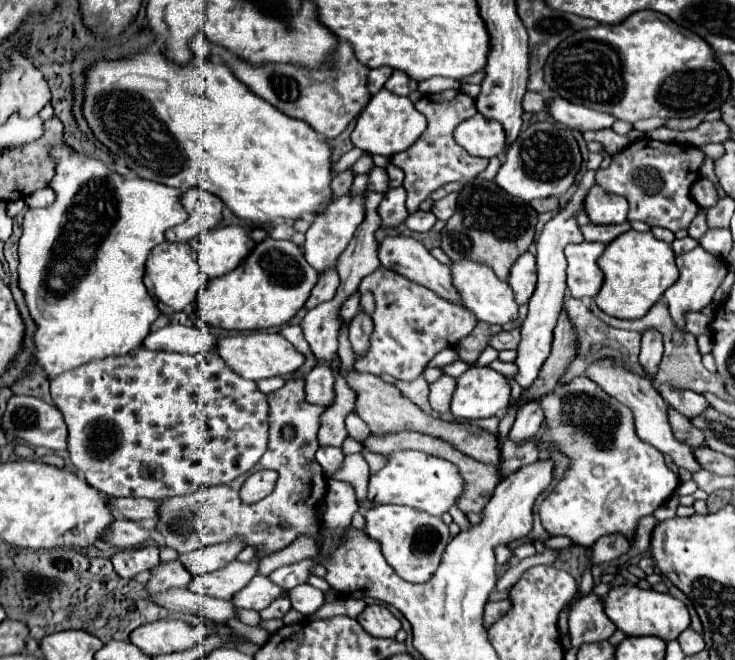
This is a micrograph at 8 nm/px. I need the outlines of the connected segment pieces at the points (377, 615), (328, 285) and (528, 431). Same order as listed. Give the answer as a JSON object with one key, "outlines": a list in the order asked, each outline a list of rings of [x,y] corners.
{"outlines":[[[[369,605],[365,607],[365,611],[357,617],[357,621],[361,623],[361,627],[373,635],[373,637],[395,637],[397,631],[401,629],[401,623],[397,617],[391,615],[389,609],[381,607],[381,605]]],[[[335,269],[329,271],[329,275],[321,275],[305,303],[305,309],[313,309],[313,307],[317,307],[317,303],[325,303],[325,301],[333,299],[335,291],[337,291],[337,283],[339,283],[339,279],[337,279]]],[[[529,403],[529,407],[521,407],[517,411],[515,423],[509,431],[509,439],[513,439],[515,443],[525,443],[531,441],[543,423],[543,415],[541,415],[541,407],[537,407],[537,403]]]]}

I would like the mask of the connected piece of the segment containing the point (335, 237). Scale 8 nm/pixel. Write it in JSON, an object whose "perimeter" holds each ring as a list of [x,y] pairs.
{"perimeter":[[[343,195],[341,199],[329,203],[329,207],[325,207],[323,213],[315,215],[315,221],[311,223],[305,241],[305,259],[307,263],[317,271],[317,273],[325,273],[329,269],[333,269],[337,265],[339,255],[345,251],[345,247],[349,245],[349,241],[353,239],[355,229],[359,227],[359,223],[365,217],[365,197],[351,197],[351,195]]]}

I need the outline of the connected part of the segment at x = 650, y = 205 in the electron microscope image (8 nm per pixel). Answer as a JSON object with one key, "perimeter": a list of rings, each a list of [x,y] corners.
{"perimeter":[[[651,137],[635,139],[621,153],[611,157],[607,169],[599,169],[595,181],[605,191],[613,191],[629,201],[629,221],[645,221],[651,227],[665,227],[669,231],[687,229],[697,215],[697,203],[689,197],[689,187],[699,179],[699,167],[705,161],[705,153],[691,145],[663,143]]]}

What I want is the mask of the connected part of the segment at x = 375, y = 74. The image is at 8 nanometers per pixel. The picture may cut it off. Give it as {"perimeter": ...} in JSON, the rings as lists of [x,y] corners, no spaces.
{"perimeter":[[[379,67],[379,69],[371,69],[369,71],[369,77],[367,77],[367,89],[369,89],[369,93],[371,95],[375,95],[377,91],[381,91],[383,89],[383,85],[385,85],[385,81],[389,79],[389,75],[391,75],[393,71],[389,69],[389,67]]]}

